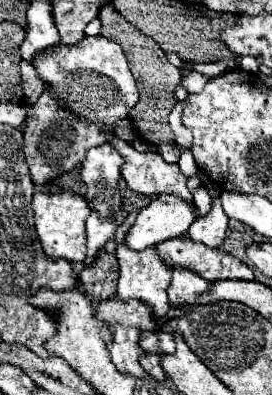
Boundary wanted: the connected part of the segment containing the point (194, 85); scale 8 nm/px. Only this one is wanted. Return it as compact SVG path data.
M189 73L189 75L185 75L183 77L183 81L181 81L181 85L185 87L185 91L187 93L199 93L203 87L205 87L205 83L209 81L209 77L205 77L205 75L201 75L201 73Z

